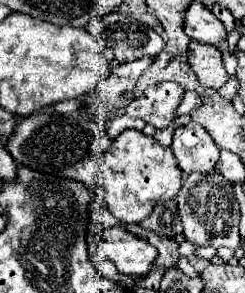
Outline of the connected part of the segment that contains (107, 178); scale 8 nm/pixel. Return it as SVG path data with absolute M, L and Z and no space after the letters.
M125 130L111 142L101 166L101 178L101 200L123 224L139 224L145 220L155 204L175 198L183 182L171 148L157 144L153 136L145 136L139 130Z

